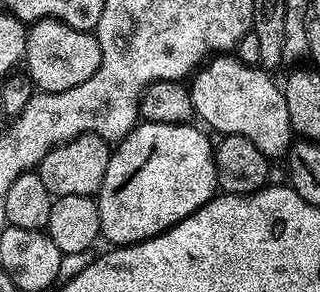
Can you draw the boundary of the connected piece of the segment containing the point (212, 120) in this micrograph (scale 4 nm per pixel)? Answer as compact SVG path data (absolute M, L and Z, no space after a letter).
M236 56L210 57L192 75L193 84L191 82L188 87L193 113L206 122L204 125L210 131L218 130L221 136L243 136L251 140L251 144L255 144L255 148L259 148L266 158L276 160L288 151L295 135L287 116L284 89L269 78L272 77L265 70L243 63Z

